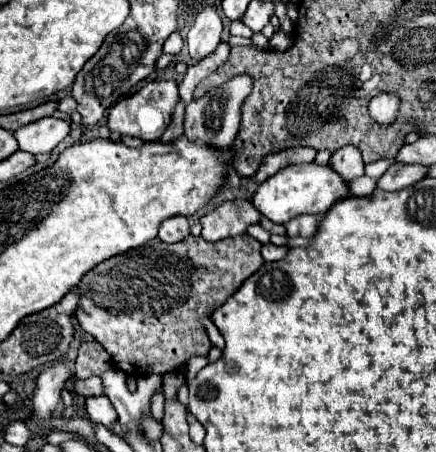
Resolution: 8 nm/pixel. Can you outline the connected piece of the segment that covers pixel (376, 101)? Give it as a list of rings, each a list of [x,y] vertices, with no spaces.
[[[379,93],[369,101],[367,109],[373,121],[377,121],[379,125],[391,125],[401,109],[401,99],[393,93]]]

